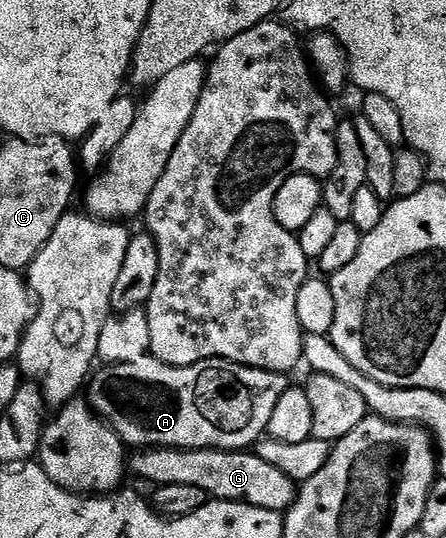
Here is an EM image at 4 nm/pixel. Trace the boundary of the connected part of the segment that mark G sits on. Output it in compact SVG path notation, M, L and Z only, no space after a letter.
M155 447L141 449L132 456L131 471L141 479L157 487L163 485L196 485L209 495L210 500L222 499L243 505L255 505L259 509L271 509L282 513L297 499L298 484L287 473L267 465L252 450L216 451L207 449L185 450L184 447Z

